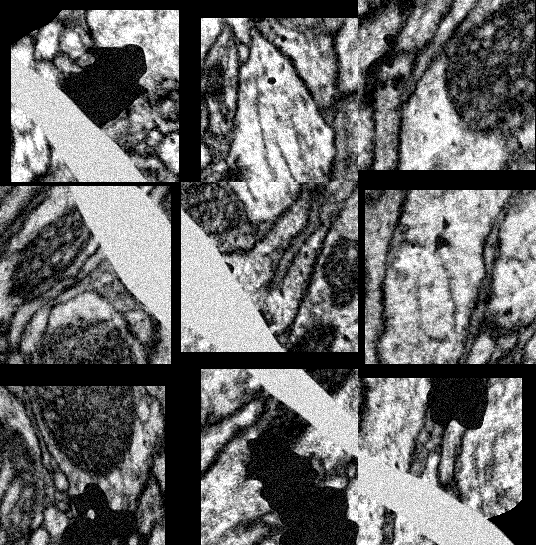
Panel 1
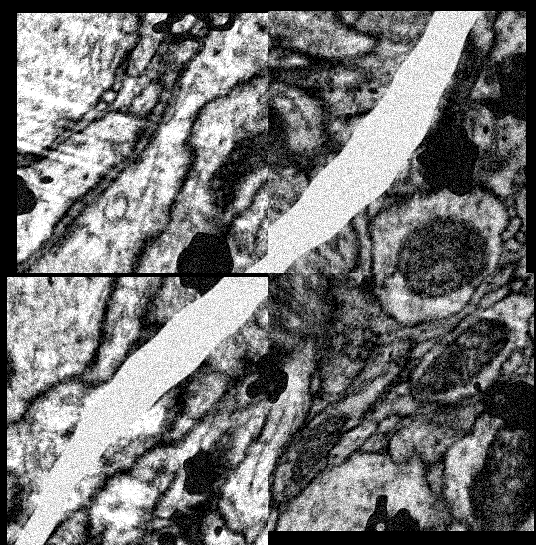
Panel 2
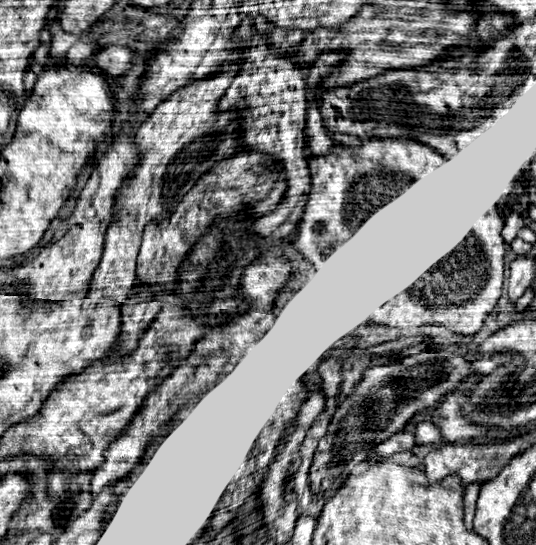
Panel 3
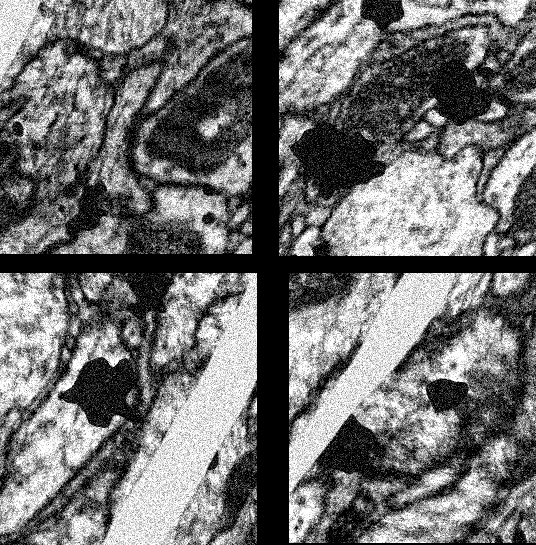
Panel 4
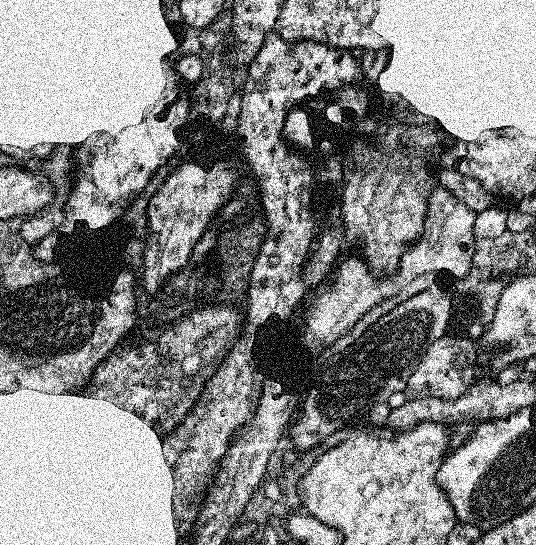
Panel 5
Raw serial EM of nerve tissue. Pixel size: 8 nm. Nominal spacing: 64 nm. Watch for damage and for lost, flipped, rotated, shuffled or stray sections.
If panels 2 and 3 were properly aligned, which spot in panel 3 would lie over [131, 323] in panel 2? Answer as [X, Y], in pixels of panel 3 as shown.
[142, 317]

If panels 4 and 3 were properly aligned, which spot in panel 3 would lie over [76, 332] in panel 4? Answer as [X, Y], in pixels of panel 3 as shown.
[41, 54]

